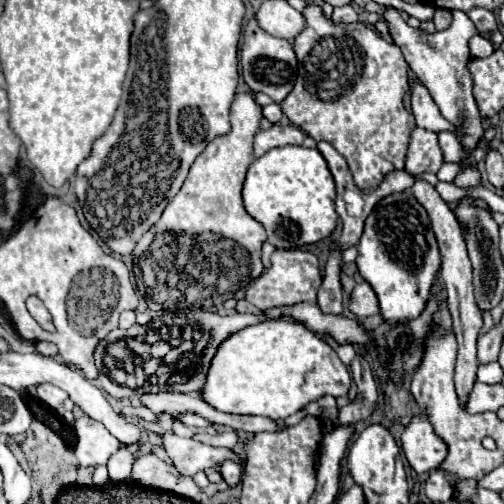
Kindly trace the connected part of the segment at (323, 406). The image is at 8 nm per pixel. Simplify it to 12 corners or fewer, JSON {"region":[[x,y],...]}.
{"region":[[332,396],[306,404],[278,424],[294,426],[306,416],[330,418],[338,424],[338,406]]}

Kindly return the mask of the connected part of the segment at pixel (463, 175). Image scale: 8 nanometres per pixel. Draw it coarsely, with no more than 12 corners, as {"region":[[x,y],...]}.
{"region":[[464,168],[454,184],[456,186],[478,186],[480,172]]}

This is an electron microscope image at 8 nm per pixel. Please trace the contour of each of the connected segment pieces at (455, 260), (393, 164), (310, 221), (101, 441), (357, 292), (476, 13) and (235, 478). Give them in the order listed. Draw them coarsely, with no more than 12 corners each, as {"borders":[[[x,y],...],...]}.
{"borders":[[[428,182],[412,194],[436,234],[446,302],[458,338],[456,394],[466,408],[476,382],[482,312],[454,212]],[[304,10],[288,120],[360,190],[402,170],[408,64],[368,26]],[[312,148],[248,168],[246,212],[290,250],[338,224],[334,178]],[[86,414],[76,418],[80,466],[106,464],[120,442]],[[368,282],[356,284],[348,308],[360,318],[380,312]],[[472,8],[466,16],[484,38],[498,28],[494,14],[486,8]],[[232,460],[220,466],[224,482],[230,488],[242,480],[242,468]]]}

